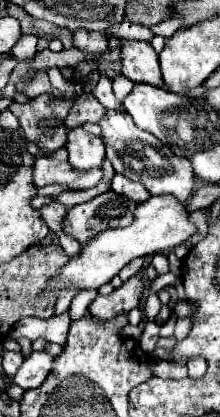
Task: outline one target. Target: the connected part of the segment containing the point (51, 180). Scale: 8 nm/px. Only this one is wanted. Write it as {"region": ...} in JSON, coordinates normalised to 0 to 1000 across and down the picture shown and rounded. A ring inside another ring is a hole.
{"region":[[[164,374],[145,398],[145,427],[155,446],[173,451],[200,451],[218,441],[291,441],[318,456],[391,456],[464,432],[464,408],[345,412],[309,388],[255,388],[200,374]]]}

